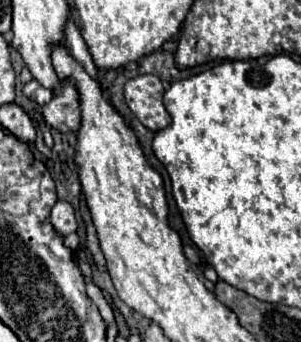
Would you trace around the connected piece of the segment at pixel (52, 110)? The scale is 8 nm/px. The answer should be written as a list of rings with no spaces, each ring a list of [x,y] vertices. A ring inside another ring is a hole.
[[[65,83],[63,89],[57,91],[47,105],[43,105],[43,117],[45,123],[59,133],[79,129],[79,95],[75,93],[75,87],[71,83]]]

